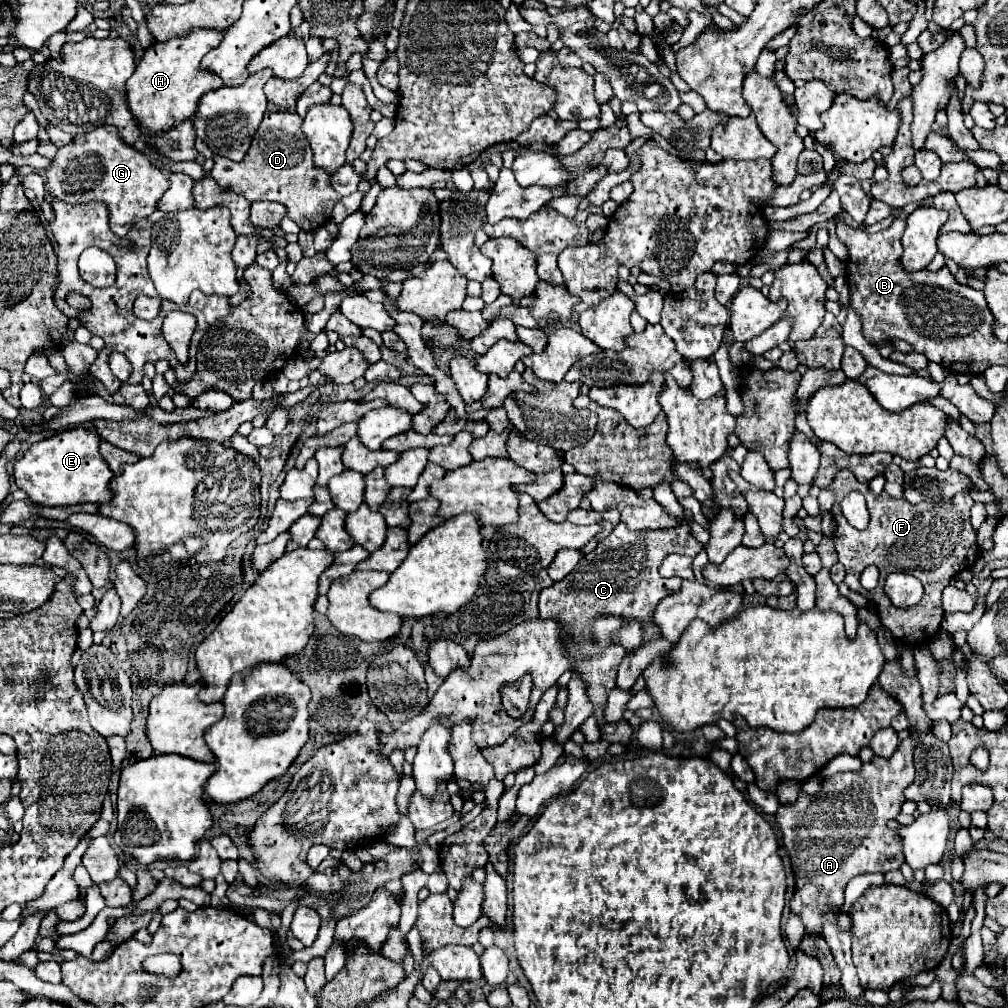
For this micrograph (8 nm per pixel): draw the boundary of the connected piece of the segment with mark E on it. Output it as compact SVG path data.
M72 428L72 430L62 430L46 440L40 440L30 446L30 450L16 460L14 464L14 482L20 490L28 494L28 498L34 504L40 506L72 506L72 504L82 504L82 502L92 502L92 504L102 504L110 500L110 480L112 480L112 470L108 468L106 460L98 452L98 436L94 436L92 430L84 428Z

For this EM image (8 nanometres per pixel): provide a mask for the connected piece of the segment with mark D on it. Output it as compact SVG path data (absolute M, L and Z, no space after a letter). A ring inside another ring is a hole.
M266 112L258 132L254 134L252 146L244 162L236 164L224 156L214 156L214 168L210 176L230 192L244 196L248 202L270 200L286 206L288 216L302 230L316 230L330 220L334 204L340 200L340 194L330 186L330 176L318 172L312 166L312 152L302 136L302 118L292 112Z

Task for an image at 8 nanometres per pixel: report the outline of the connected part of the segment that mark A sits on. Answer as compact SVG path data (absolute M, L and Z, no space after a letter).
M904 740L892 758L874 756L856 772L840 772L830 778L822 778L822 790L818 794L800 792L794 804L778 808L774 816L784 834L784 848L790 854L796 874L796 892L790 900L790 910L800 916L806 934L822 936L824 916L828 912L844 912L844 888L854 876L868 872L886 874L902 866L902 848L898 848L898 840L894 840L894 832L886 826L886 822L900 814L906 800L904 790L914 782L914 774L916 768L910 752L910 740Z

